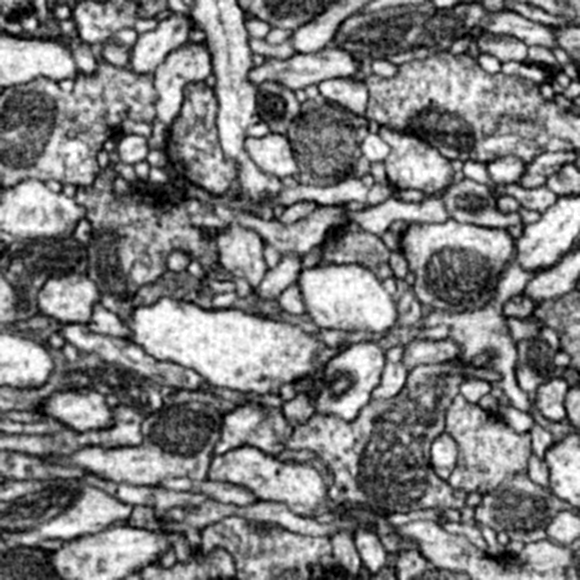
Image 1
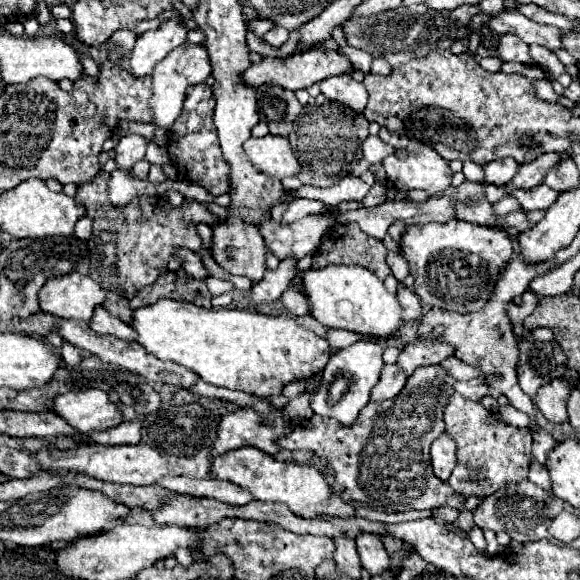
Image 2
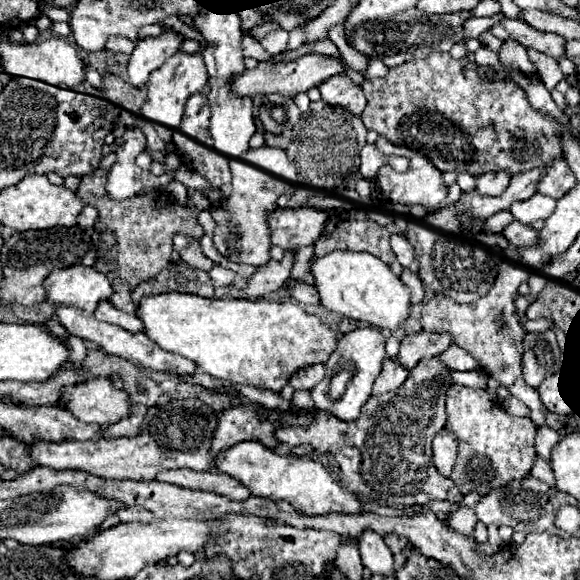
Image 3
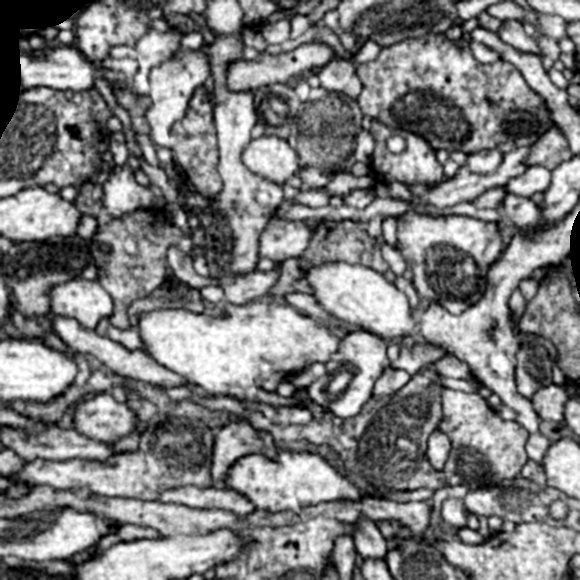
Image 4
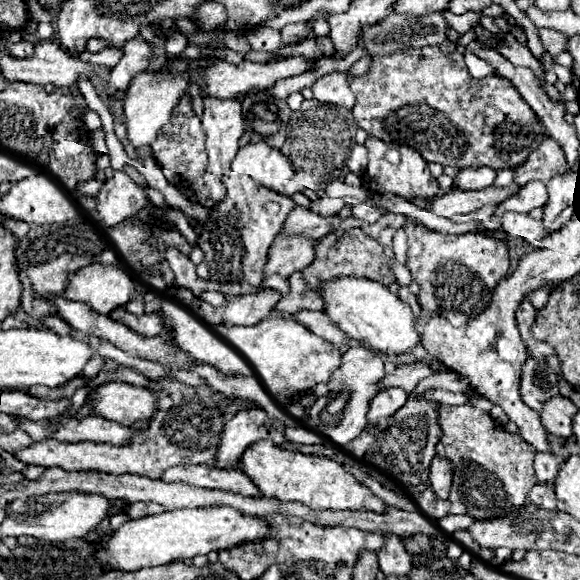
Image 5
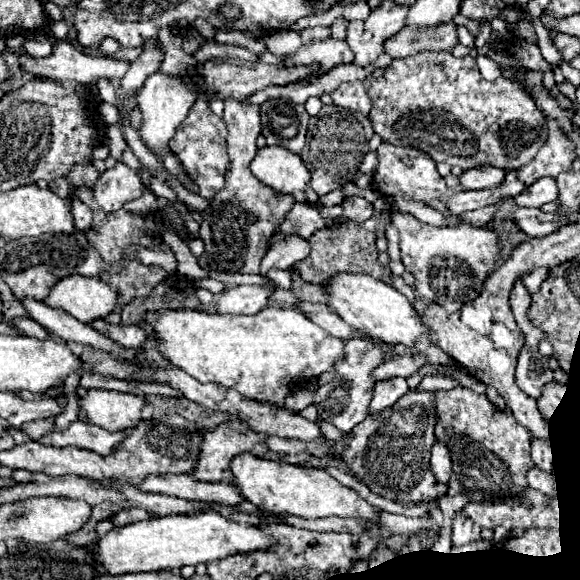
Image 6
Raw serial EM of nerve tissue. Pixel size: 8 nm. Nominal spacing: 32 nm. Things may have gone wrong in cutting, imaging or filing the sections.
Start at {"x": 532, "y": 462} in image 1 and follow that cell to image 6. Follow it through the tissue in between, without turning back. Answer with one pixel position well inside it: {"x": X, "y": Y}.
{"x": 538, "y": 480}

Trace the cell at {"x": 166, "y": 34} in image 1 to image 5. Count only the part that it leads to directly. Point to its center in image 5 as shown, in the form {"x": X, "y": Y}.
{"x": 135, "y": 54}

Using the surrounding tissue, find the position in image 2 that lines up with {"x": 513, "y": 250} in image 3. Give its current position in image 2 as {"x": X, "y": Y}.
{"x": 517, "y": 237}

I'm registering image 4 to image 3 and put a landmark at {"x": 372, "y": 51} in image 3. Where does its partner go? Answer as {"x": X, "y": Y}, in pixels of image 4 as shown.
{"x": 368, "y": 35}

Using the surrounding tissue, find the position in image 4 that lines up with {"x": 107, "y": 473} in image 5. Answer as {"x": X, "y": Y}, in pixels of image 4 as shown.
{"x": 95, "y": 493}

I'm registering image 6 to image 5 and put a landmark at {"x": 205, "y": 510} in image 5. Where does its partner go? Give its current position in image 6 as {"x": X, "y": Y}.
{"x": 192, "y": 521}

